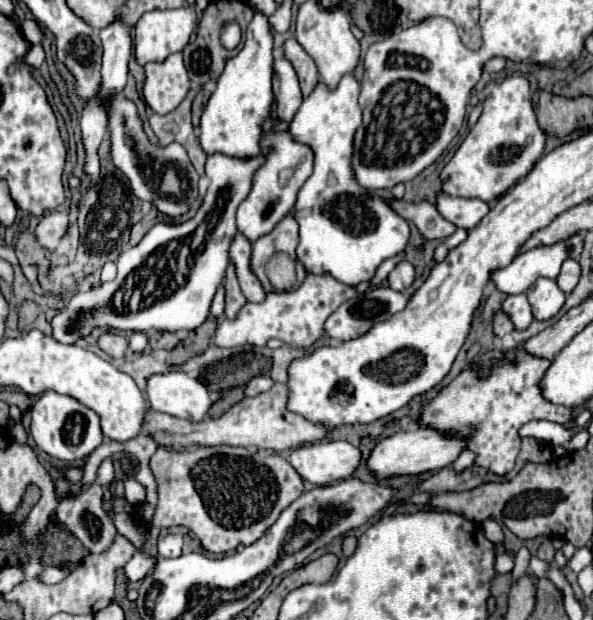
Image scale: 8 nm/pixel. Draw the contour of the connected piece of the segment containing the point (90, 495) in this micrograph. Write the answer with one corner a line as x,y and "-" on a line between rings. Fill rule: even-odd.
94,483
88,491
72,497
64,497
56,509
56,519
60,523
64,523
84,545
90,553
104,553
108,551
108,547
112,545
114,537
116,537
116,527
110,521
110,517
102,511
102,487
98,483

